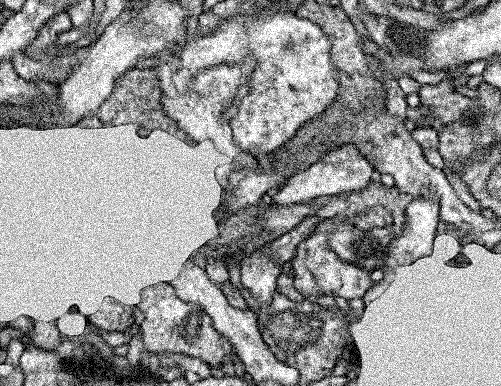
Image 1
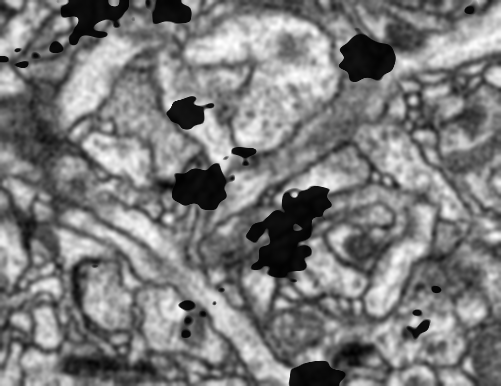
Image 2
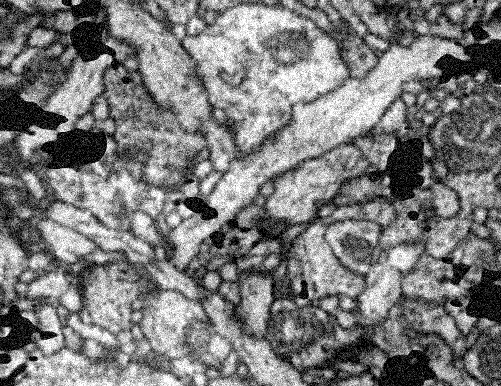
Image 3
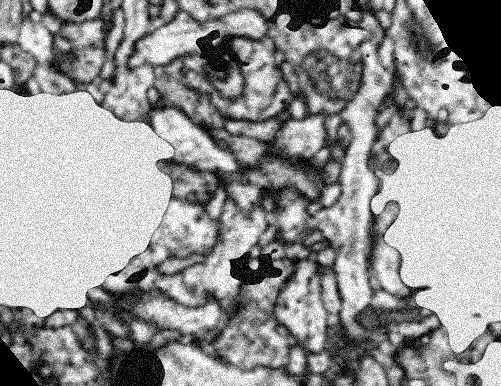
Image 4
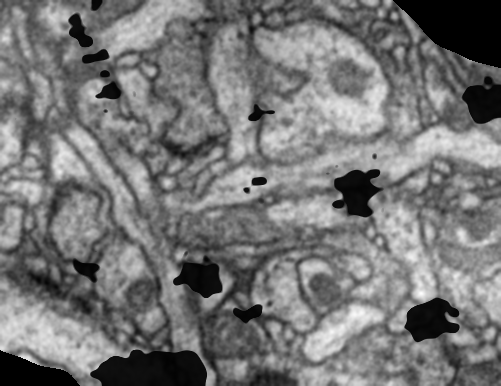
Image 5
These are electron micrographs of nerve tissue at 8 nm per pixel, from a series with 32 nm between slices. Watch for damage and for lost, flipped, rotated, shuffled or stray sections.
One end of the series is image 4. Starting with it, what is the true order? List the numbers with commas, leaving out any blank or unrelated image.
4, 1, 2, 5, 3

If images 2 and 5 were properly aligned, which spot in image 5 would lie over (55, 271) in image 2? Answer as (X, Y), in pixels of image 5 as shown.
(40, 179)

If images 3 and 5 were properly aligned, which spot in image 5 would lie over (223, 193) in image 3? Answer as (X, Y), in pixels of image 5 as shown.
(226, 181)

